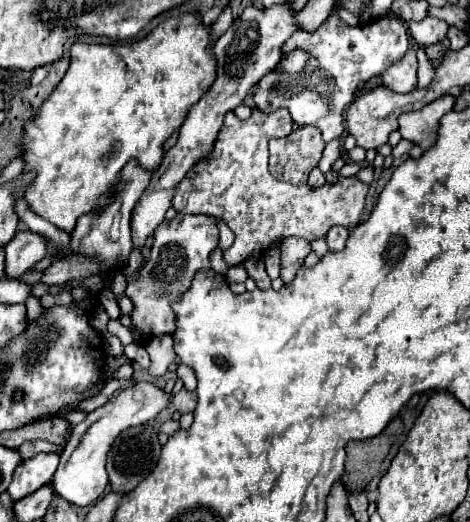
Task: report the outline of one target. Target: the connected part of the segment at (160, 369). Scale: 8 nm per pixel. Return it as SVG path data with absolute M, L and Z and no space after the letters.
M161 334L161 336L151 336L145 344L147 354L151 356L151 376L163 376L169 370L169 364L175 362L175 352L173 352L173 336L171 334Z

